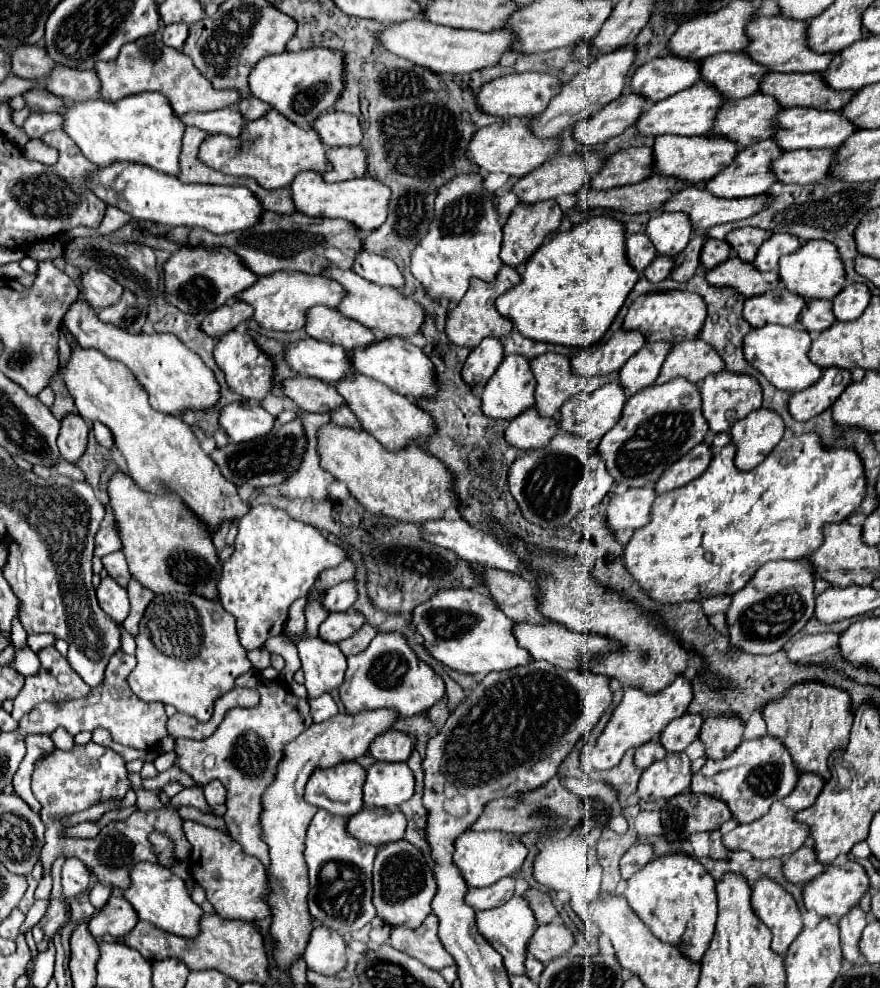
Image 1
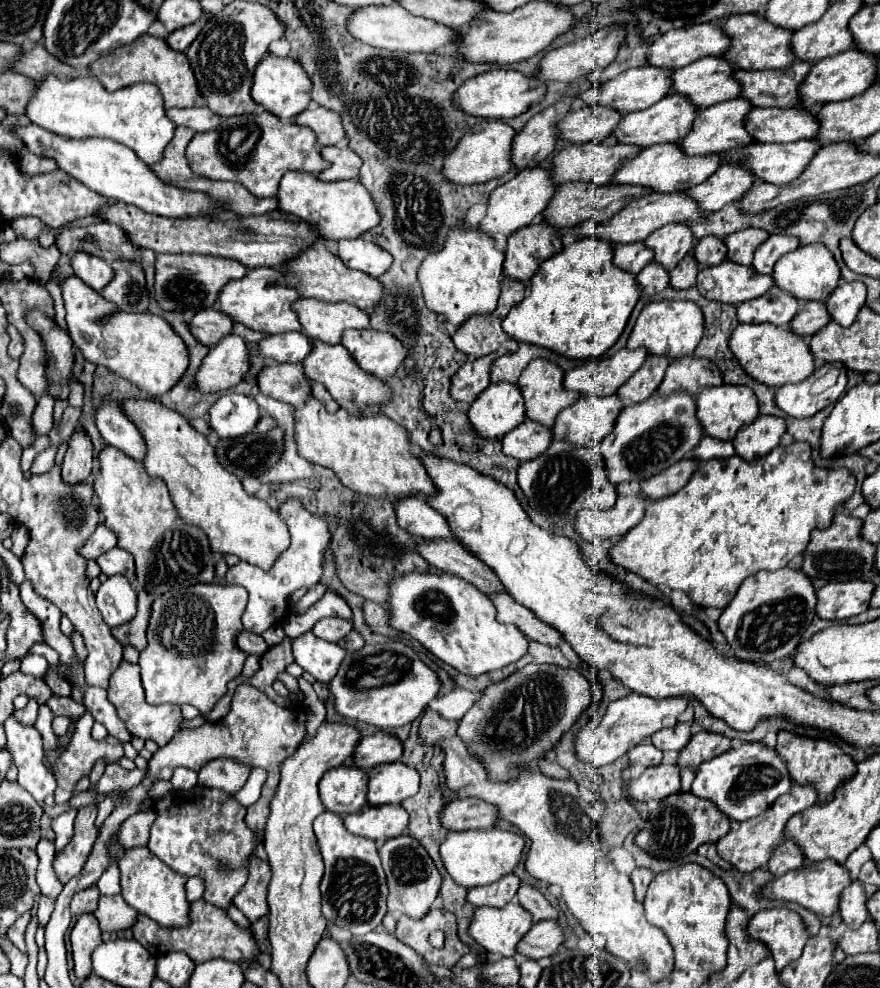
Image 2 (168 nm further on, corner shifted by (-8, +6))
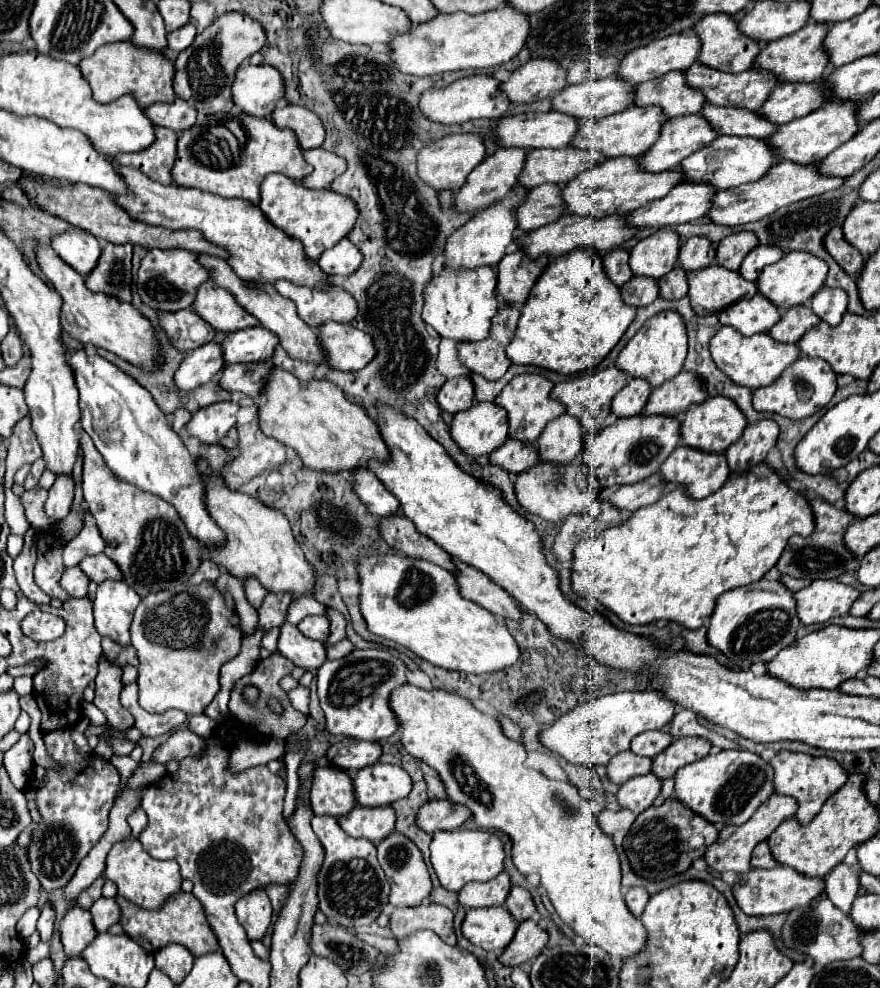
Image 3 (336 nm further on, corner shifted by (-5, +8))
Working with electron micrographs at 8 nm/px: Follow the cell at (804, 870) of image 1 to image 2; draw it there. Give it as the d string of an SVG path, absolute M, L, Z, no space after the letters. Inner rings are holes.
M788 840L786 844L778 846L772 860L768 862L768 868L774 876L784 876L784 872L790 872L792 868L802 868L804 864L806 858L802 848L798 848L798 844L794 844L792 840Z

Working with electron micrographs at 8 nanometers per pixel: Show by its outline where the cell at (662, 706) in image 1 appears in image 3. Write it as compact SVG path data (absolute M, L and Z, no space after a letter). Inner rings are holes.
M615 692L593 702L577 704L565 716L557 718L557 722L543 728L539 742L571 764L593 768L599 764L609 764L615 754L629 750L629 744L637 734L667 726L673 714L675 704L655 692Z

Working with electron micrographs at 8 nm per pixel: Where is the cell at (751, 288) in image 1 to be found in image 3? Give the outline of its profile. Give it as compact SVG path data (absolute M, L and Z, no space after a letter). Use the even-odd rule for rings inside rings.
M707 266L703 270L687 272L689 282L689 300L693 312L699 316L715 314L725 306L751 298L757 294L755 282L741 278L739 272L731 272L723 266Z

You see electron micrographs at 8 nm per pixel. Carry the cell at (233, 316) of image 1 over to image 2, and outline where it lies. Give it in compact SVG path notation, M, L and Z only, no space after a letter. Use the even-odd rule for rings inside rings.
M206 308L206 310L200 310L190 320L190 330L200 344L212 346L212 344L218 344L224 336L228 336L232 332L232 324L234 322L228 320L228 316L224 316L224 312L216 310L216 308Z

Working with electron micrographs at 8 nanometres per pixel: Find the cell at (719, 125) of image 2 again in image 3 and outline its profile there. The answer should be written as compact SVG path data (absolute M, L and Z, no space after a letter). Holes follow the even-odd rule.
M701 114L671 118L661 126L657 142L641 154L641 164L653 172L673 170L683 158L707 146L713 138L717 138L717 132Z

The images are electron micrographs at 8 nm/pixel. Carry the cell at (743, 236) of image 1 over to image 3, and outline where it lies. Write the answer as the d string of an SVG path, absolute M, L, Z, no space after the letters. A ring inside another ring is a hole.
M737 232L723 238L717 246L717 266L727 270L739 270L743 258L757 246L757 236L753 232Z

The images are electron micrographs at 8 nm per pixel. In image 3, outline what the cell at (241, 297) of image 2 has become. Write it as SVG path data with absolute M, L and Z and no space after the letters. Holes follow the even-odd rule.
M203 282L193 300L193 312L199 314L217 332L233 332L241 328L257 326L257 318L245 312L225 288Z

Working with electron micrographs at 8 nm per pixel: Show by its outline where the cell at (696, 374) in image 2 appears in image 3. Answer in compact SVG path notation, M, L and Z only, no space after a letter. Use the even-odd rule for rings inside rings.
M679 372L665 386L655 388L643 408L643 414L661 414L661 416L679 416L691 404L701 404L707 398L707 390L701 390L701 380L695 374Z

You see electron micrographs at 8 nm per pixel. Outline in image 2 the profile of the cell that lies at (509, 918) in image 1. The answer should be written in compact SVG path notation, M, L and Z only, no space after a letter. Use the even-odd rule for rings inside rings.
M506 904L504 908L476 908L470 936L488 952L514 956L516 944L534 926L534 920L520 908L520 904Z

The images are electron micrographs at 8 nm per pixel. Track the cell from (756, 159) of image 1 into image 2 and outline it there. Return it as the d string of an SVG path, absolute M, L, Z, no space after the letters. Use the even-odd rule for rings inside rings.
M724 164L706 182L688 188L686 192L690 192L702 210L716 212L722 206L740 200L740 196L744 196L744 192L748 192L754 182L756 178L744 166Z

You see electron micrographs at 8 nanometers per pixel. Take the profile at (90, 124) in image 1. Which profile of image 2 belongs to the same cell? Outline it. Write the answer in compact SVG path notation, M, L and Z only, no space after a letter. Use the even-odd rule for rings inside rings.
M48 76L38 84L36 94L26 106L26 116L60 136L74 140L84 138L108 138L132 148L146 164L156 164L164 156L164 148L170 144L176 124L168 120L164 98L154 84L132 84L116 92L106 92L106 88L92 76L80 80L58 80Z

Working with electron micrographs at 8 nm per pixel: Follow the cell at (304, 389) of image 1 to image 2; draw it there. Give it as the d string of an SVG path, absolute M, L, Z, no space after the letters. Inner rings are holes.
M268 364L258 376L260 392L280 402L288 402L296 408L302 408L304 400L312 392L302 368L302 364Z

